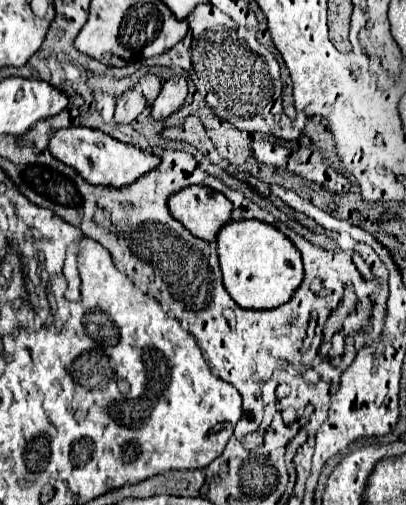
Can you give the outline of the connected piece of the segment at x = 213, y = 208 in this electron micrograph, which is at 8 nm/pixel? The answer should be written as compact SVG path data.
M188 186L168 198L170 214L194 236L214 240L218 230L230 220L230 200L206 186Z

